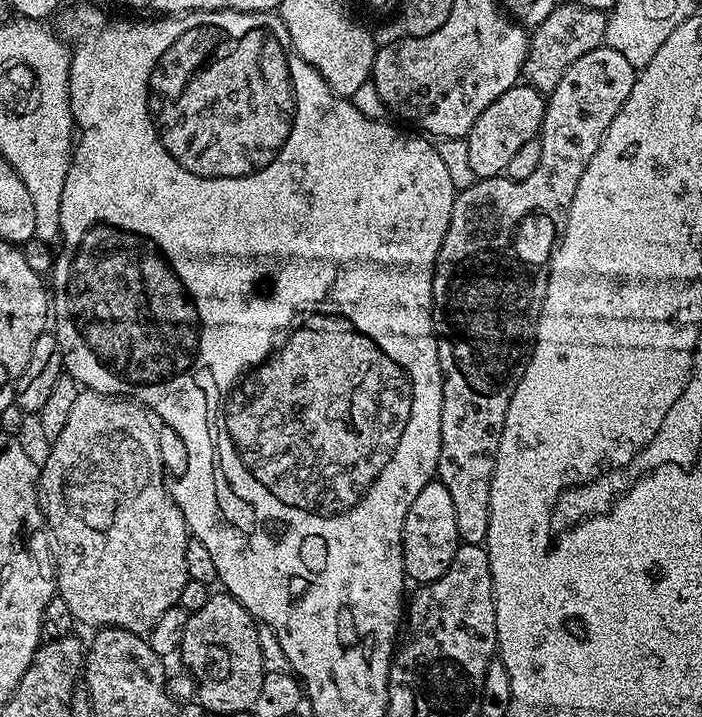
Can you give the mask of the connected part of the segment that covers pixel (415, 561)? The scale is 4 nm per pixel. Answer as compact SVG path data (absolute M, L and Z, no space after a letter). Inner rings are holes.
M433 478L429 484L422 486L418 498L410 502L400 541L404 551L404 574L409 581L416 580L417 585L429 584L442 578L442 574L450 570L456 551L461 546L460 535L454 519L454 502L446 486L442 486L438 478Z

